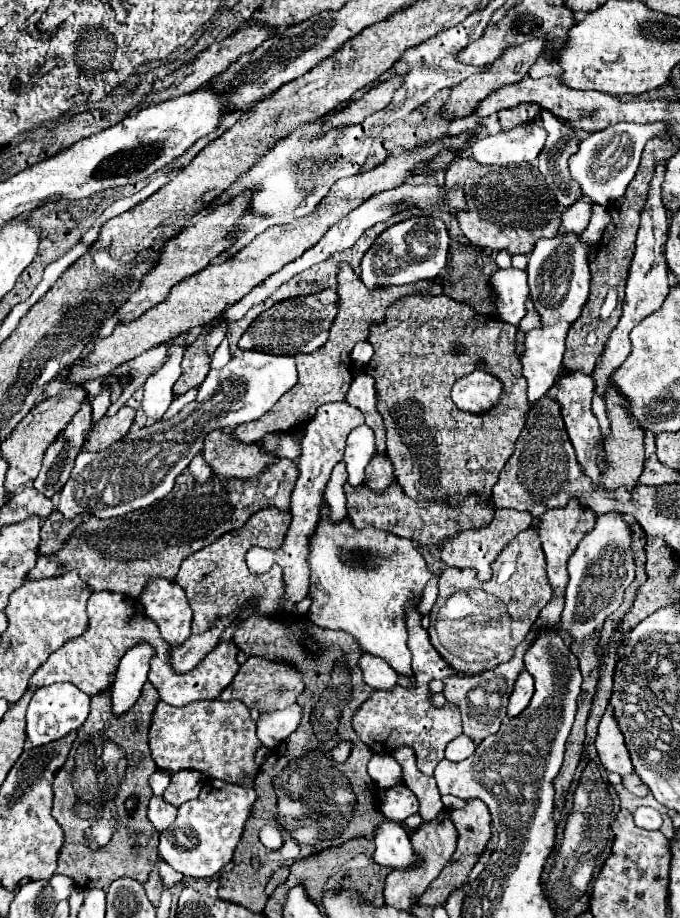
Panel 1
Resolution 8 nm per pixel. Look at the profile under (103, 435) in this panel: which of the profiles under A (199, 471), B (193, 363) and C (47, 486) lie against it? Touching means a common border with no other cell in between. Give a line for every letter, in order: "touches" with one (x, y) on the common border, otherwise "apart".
A: apart
B: apart
C: touches (85, 439)

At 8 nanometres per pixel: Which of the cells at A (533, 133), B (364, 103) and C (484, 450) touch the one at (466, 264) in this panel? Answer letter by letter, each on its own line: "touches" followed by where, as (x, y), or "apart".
A: apart
B: apart
C: touches (468, 305)

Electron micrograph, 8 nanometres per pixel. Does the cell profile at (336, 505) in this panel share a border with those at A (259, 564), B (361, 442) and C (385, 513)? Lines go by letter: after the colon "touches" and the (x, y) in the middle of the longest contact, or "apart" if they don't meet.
A: touches (329, 478)
B: touches (346, 469)
C: touches (346, 498)

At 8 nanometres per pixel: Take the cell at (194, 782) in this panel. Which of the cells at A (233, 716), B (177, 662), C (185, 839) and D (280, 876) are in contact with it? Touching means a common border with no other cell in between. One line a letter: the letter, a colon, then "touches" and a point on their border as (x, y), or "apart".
A: touches (193, 770)
B: apart
C: touches (192, 798)
D: apart

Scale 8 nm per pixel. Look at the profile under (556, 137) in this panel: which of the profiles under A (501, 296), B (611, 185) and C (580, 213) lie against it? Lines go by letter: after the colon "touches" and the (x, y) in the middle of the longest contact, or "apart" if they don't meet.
A: apart
B: touches (569, 171)
C: touches (573, 203)

